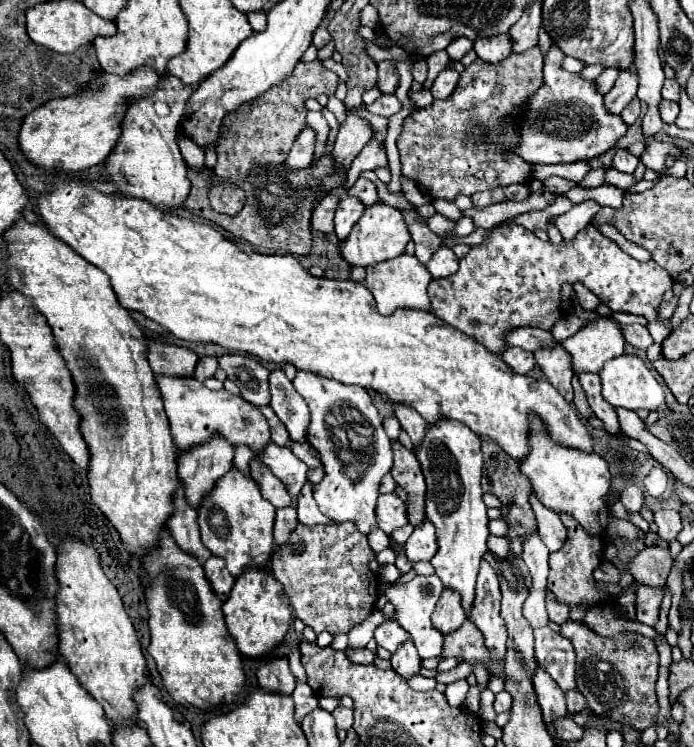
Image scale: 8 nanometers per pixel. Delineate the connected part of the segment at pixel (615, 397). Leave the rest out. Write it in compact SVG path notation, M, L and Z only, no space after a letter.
M624 353L624 355L608 361L604 365L604 369L600 371L600 379L602 379L602 397L614 407L624 407L630 411L638 411L638 409L652 411L664 403L664 391L662 391L660 383L650 373L650 369L644 365L644 361L636 355Z

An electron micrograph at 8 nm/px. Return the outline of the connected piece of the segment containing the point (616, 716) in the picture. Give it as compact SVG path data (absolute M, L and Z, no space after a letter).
M566 621L560 633L570 639L576 649L576 683L588 707L598 717L624 721L624 725L644 731L654 725L656 703L656 677L658 677L658 651L652 639L638 633L620 633L618 637L600 637L590 631L582 621Z

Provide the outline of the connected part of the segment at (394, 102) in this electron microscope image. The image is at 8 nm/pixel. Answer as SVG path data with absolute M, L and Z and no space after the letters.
M382 95L378 101L374 101L372 105L366 107L370 113L376 113L376 115L382 115L382 117L390 117L394 113L398 113L402 109L400 101L396 99L396 95Z

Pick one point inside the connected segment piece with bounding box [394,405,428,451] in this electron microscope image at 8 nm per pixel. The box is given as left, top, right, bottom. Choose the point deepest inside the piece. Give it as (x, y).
(412, 423)

